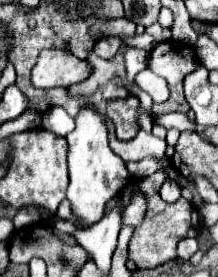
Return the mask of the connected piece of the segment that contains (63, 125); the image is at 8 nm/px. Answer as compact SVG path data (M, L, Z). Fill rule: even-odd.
M53 106L41 118L41 130L53 132L57 136L67 136L75 128L75 120L67 114L63 106Z

